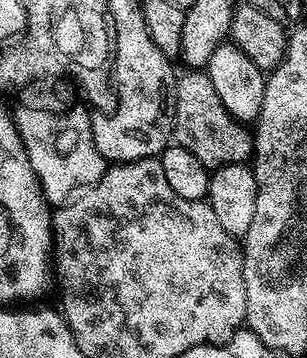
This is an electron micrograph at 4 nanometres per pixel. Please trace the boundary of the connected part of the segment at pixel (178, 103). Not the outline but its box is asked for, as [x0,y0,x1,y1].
[173,70,254,170]

